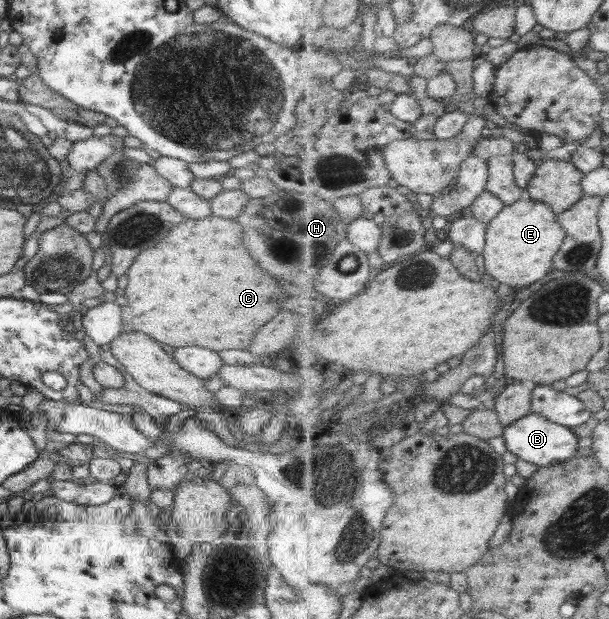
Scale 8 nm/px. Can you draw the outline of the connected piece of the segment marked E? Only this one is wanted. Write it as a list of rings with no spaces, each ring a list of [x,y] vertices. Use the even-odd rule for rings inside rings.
[[[528,196],[501,210],[501,214],[489,223],[486,246],[482,254],[489,275],[517,289],[533,285],[549,275],[555,255],[561,250],[567,237],[557,217],[551,206]]]

